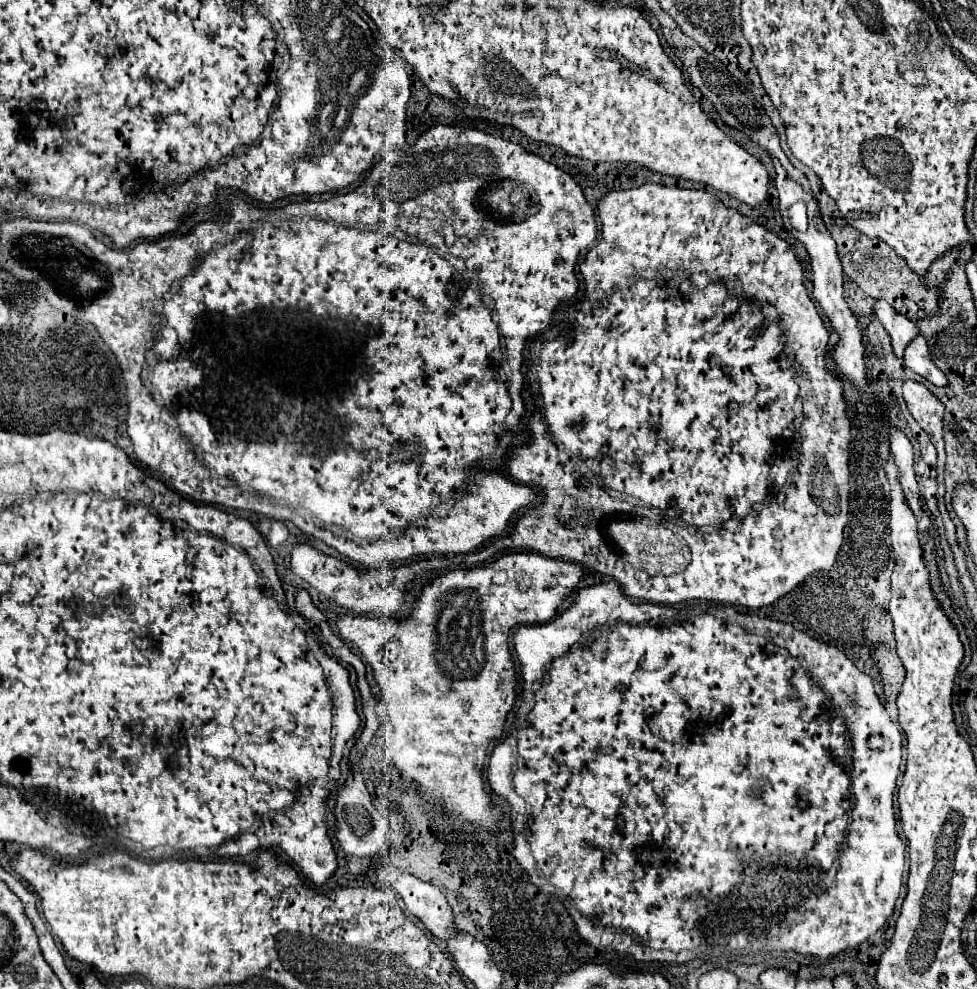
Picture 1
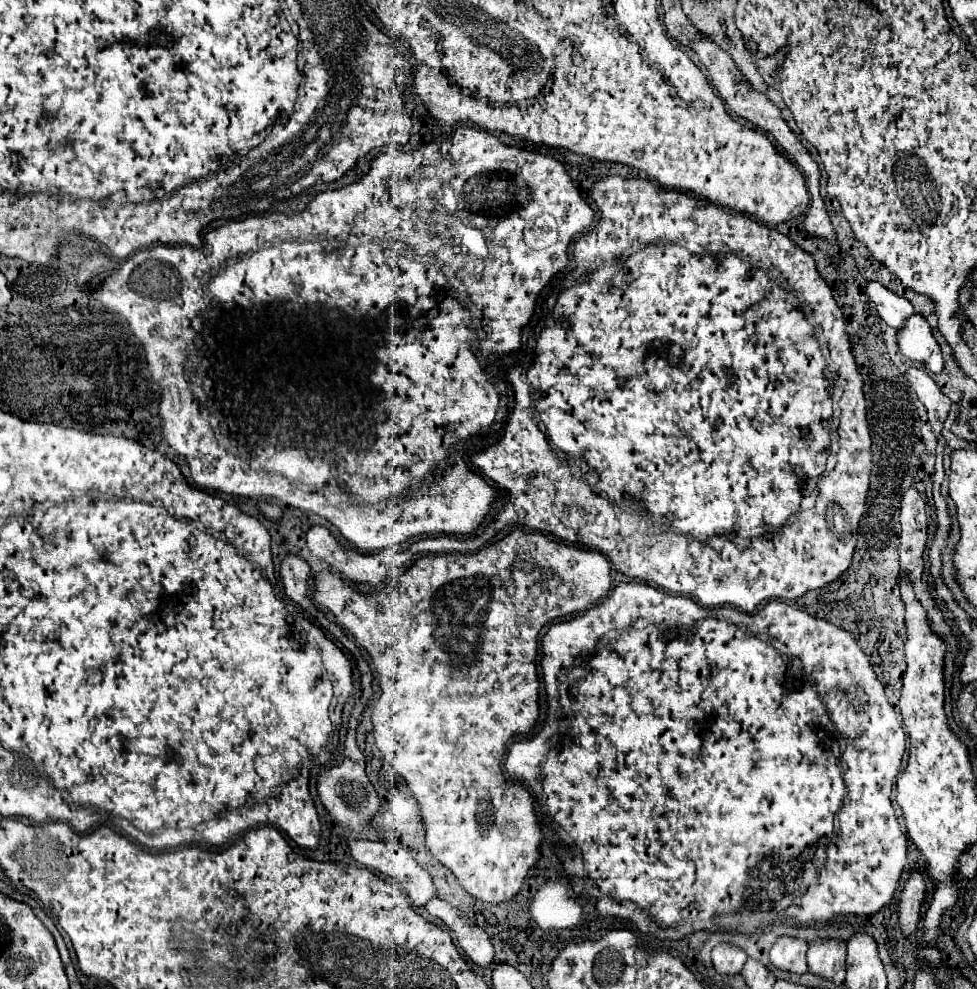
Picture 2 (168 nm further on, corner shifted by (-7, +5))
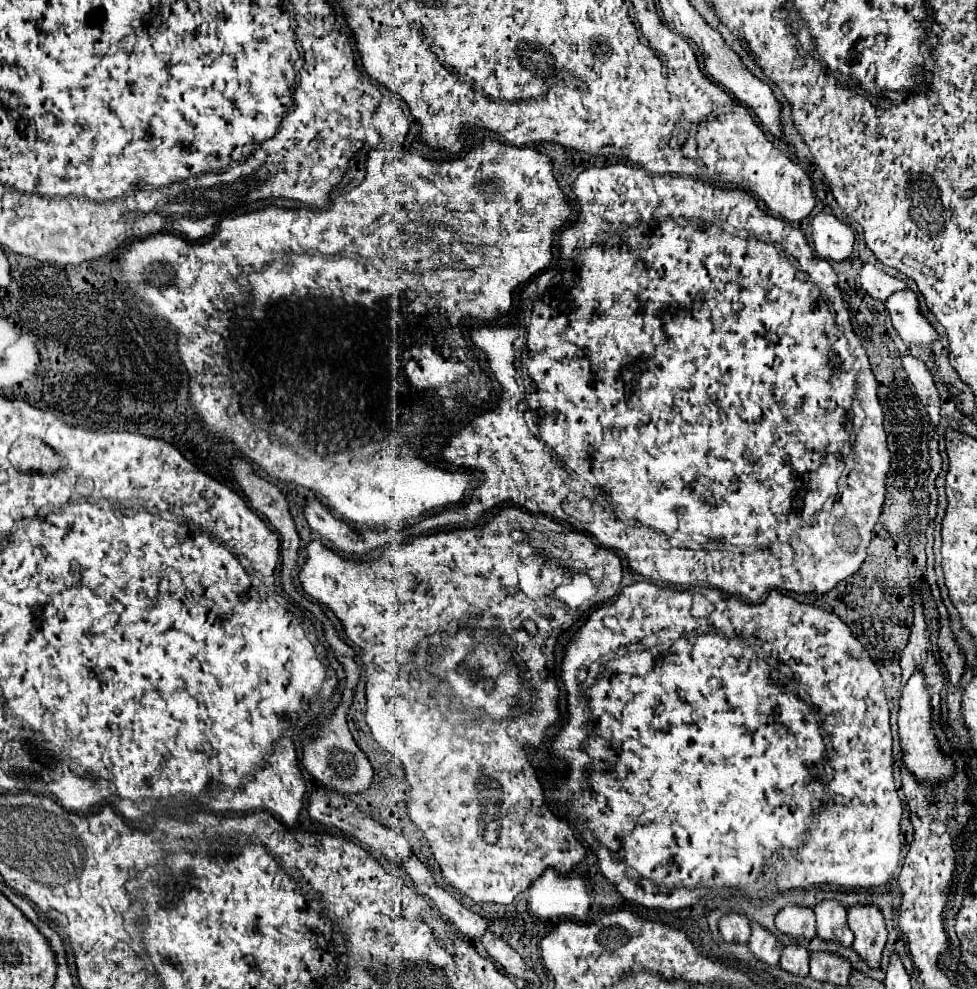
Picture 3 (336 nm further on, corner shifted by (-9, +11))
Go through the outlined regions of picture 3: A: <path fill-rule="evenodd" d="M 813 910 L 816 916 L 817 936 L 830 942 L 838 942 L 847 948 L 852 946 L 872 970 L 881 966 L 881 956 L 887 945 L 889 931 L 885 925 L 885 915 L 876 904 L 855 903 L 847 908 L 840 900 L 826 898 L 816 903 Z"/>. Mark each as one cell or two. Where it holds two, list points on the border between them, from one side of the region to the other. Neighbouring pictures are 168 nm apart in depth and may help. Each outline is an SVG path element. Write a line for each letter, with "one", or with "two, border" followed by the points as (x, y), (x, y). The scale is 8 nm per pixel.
A: two, border (847, 908), (846, 920), (854, 937), (852, 945)

